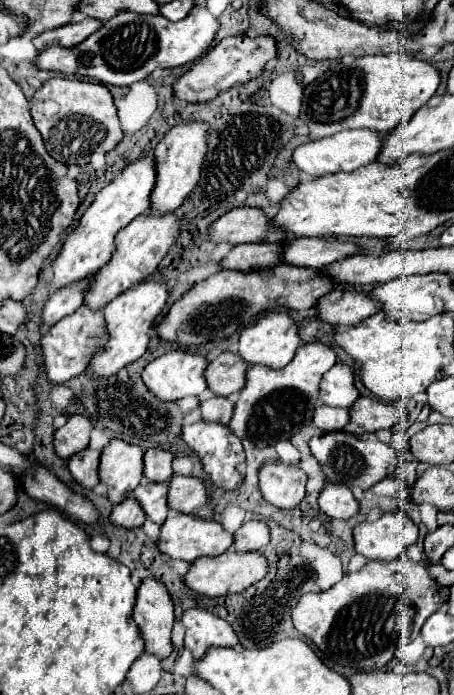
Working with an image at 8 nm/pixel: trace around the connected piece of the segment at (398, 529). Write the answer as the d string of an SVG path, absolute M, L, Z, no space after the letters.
M382 512L382 516L374 522L360 522L354 528L354 542L356 552L366 556L368 560L394 560L402 552L406 552L408 546L412 546L418 538L418 526L412 522L412 518L406 512Z

